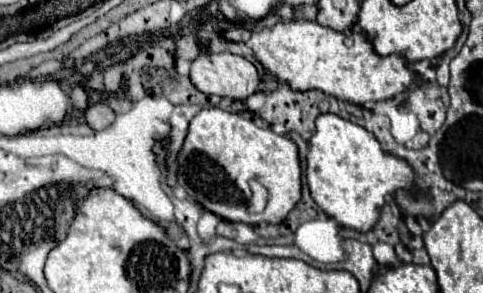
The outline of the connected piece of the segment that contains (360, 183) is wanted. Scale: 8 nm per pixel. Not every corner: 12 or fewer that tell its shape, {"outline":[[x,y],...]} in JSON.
{"outline":[[322,114],[306,180],[344,228],[370,232],[414,170],[374,134]]}

